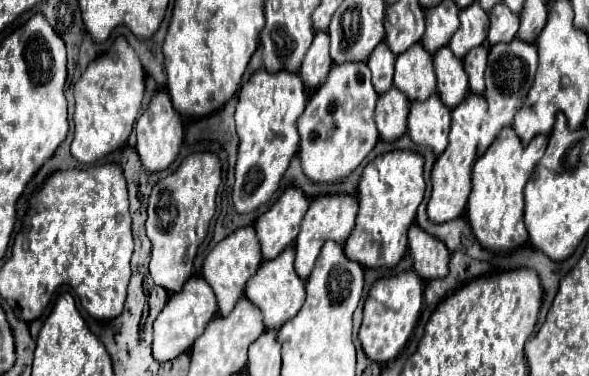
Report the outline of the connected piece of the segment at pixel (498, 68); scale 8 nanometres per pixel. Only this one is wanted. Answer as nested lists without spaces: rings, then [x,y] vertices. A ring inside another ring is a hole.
[[[514,39],[510,43],[498,43],[496,47],[490,47],[488,69],[486,69],[486,91],[484,91],[484,97],[488,101],[488,119],[486,119],[488,127],[480,137],[480,147],[478,147],[480,155],[488,149],[488,145],[498,137],[498,133],[504,127],[510,127],[514,123],[514,115],[522,107],[522,103],[532,87],[536,63],[538,63],[536,47],[530,43],[524,43],[520,39]]]

